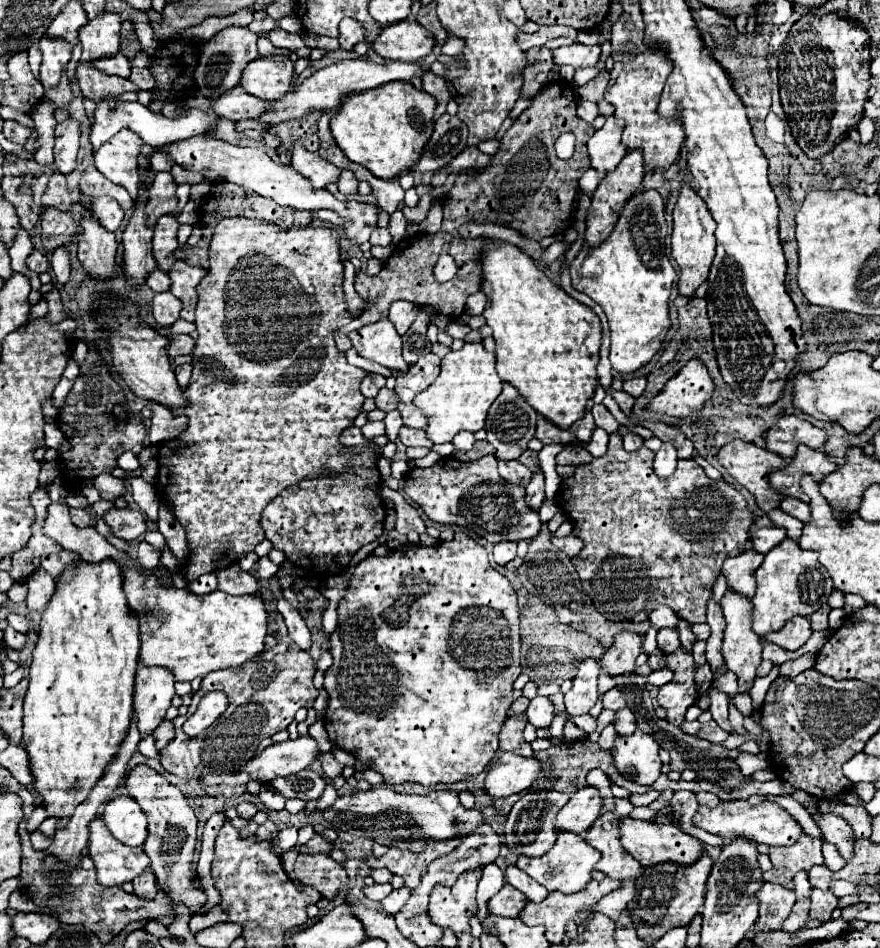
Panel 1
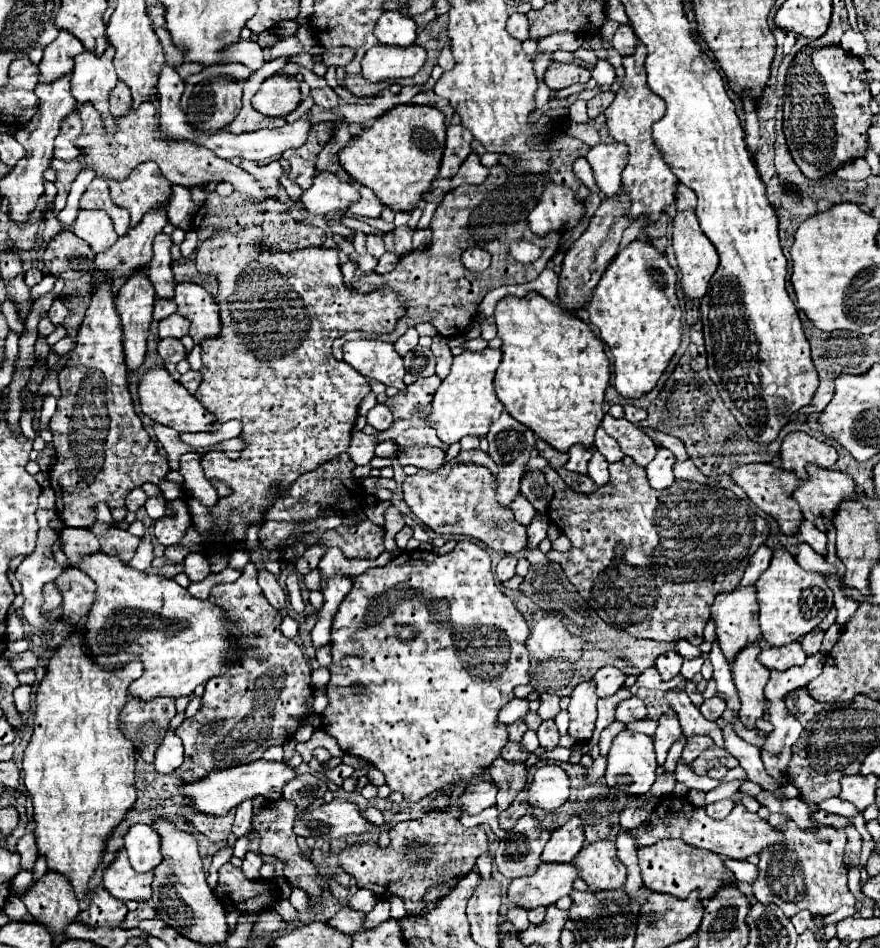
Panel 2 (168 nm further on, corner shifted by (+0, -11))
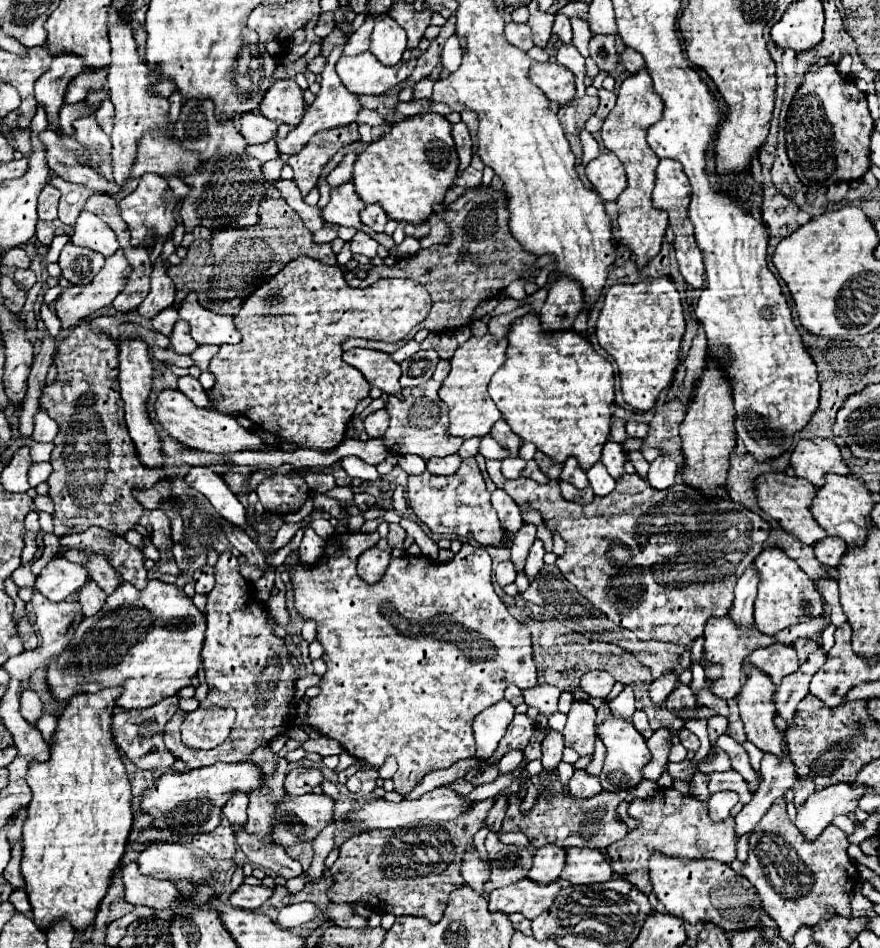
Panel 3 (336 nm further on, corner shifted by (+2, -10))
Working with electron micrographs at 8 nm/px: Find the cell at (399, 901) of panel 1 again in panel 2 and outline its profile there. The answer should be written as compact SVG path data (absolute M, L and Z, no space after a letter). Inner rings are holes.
M380 900L372 912L366 914L366 926L368 928L376 928L380 926L382 922L386 922L390 918L390 904L388 900Z

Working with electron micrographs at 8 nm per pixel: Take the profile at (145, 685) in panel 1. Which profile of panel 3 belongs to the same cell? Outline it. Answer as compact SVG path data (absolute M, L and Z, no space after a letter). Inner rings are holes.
M166 697L160 703L156 703L150 709L138 709L138 711L120 711L112 719L112 739L126 753L126 757L138 767L138 769L170 769L176 761L176 757L164 747L164 725L170 721L170 717L178 709L178 697Z

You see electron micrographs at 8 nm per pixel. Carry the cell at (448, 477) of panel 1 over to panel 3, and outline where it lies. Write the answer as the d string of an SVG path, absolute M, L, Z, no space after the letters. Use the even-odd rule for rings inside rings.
M474 457L464 459L458 473L450 477L432 475L430 471L408 477L408 505L432 533L458 535L462 539L472 537L480 545L494 547L504 541L504 531L500 527L496 511L492 509L490 493Z

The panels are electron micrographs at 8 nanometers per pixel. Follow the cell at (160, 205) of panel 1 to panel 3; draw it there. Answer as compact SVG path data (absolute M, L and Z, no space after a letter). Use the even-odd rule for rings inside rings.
M116 251L112 257L106 257L106 265L104 269L94 277L92 285L72 285L68 289L64 289L64 293L56 299L56 317L62 321L62 327L74 327L78 325L78 321L94 315L96 311L110 307L110 303L114 301L114 297L122 291L122 287L126 285L126 275L130 273L130 265L124 259L122 251Z

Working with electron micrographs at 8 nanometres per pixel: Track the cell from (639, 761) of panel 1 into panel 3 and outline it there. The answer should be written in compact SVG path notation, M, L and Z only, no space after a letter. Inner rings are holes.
M606 717L604 723L596 725L596 735L602 739L604 747L606 747L606 761L604 761L604 769L600 773L600 783L604 787L604 791L628 791L632 787L636 787L642 781L642 767L650 761L650 751L646 747L646 741L642 739L642 735L634 729L632 721L626 721L622 717Z

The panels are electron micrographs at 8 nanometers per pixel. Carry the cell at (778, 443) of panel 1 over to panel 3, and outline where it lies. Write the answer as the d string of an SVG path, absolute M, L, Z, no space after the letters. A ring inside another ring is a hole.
M820 439L820 441L798 441L792 459L790 459L794 471L798 477L808 479L812 485L822 487L826 473L838 473L848 475L850 469L844 463L838 445L832 439Z

